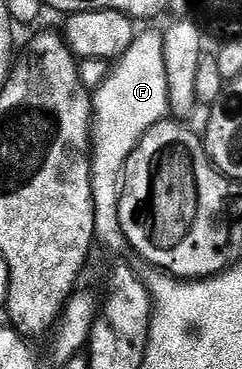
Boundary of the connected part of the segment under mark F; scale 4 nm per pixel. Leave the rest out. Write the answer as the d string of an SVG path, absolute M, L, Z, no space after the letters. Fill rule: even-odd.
M140 31L135 40L110 65L105 82L93 92L91 118L91 185L95 207L95 234L113 247L124 247L119 221L119 203L123 193L123 173L127 159L144 134L169 112L169 85L165 78L163 33Z

